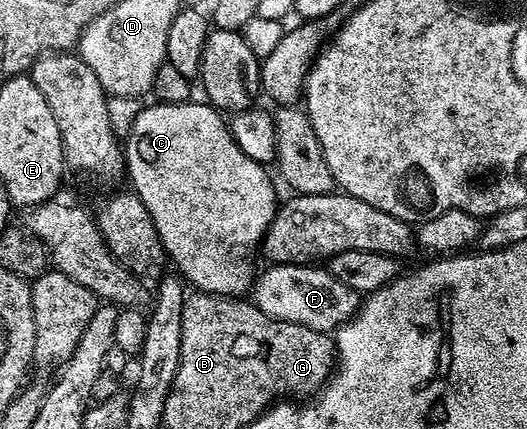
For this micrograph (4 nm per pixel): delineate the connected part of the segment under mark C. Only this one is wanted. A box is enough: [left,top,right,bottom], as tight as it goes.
[123,102,279,298]

